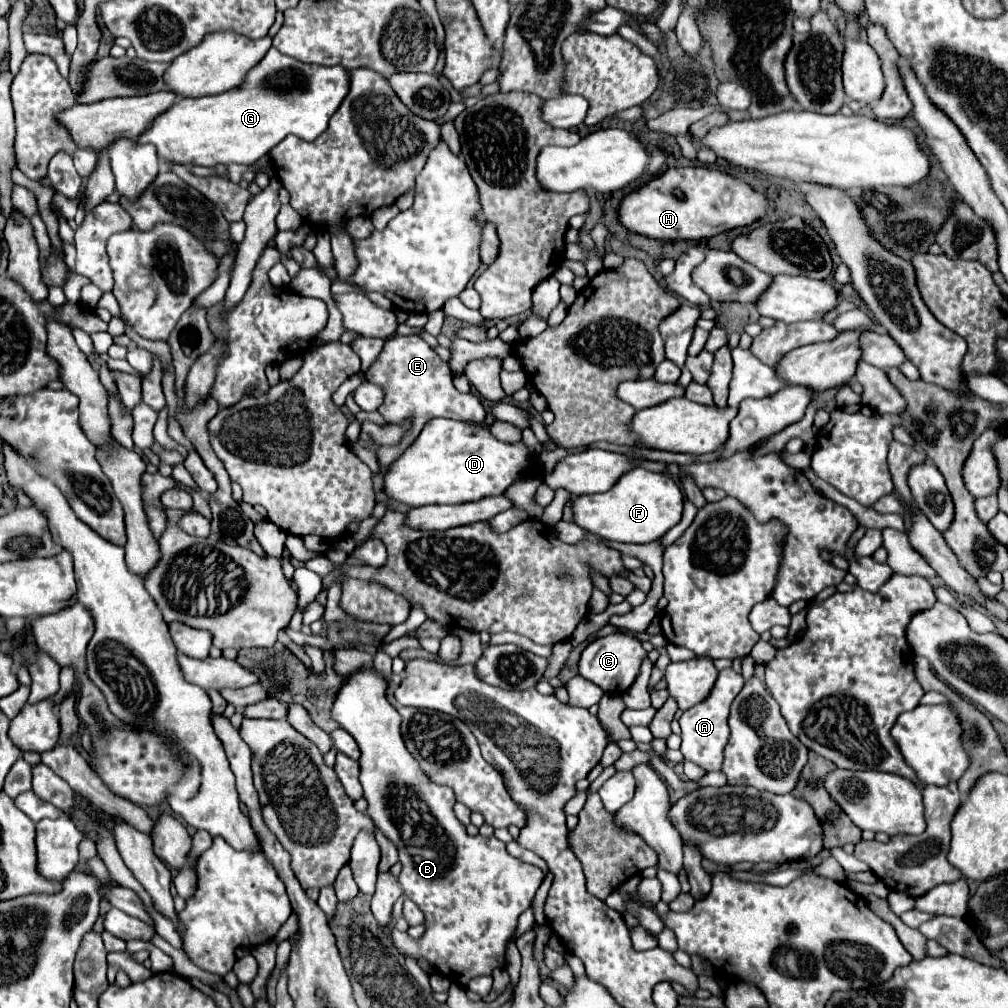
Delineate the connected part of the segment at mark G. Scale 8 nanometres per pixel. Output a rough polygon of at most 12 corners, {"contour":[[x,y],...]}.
{"contour":[[271,46],[243,84],[181,98],[137,144],[169,164],[251,166],[315,140],[345,68]]}

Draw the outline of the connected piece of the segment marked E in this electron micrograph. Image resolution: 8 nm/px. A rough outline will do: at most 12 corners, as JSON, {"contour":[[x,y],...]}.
{"contour":[[393,336],[365,376],[381,384],[379,414],[409,420],[381,468],[437,416],[485,420],[473,392],[455,390],[448,362],[421,336]]}

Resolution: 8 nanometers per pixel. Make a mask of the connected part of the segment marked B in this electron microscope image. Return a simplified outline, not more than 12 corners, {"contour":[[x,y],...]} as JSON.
{"contour":[[385,678],[331,714],[359,744],[367,814],[425,914],[395,948],[463,986],[505,966],[543,882],[467,834],[407,752]]}

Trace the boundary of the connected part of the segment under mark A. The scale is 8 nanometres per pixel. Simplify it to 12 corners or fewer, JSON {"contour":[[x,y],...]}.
{"contour":[[733,668],[679,718],[681,752],[721,770],[729,706],[743,688]]}

